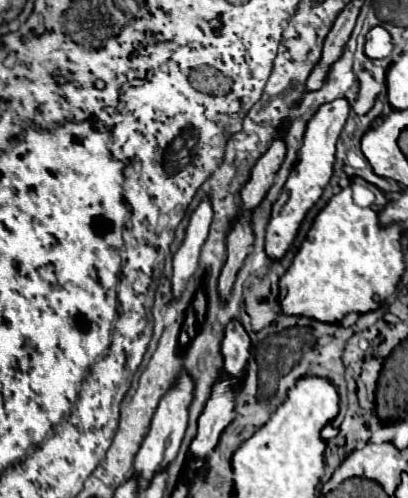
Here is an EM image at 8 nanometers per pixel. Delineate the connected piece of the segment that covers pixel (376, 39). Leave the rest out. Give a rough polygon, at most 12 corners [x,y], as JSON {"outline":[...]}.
{"outline":[[382,27],[366,35],[366,55],[370,59],[388,57],[392,39]]}

